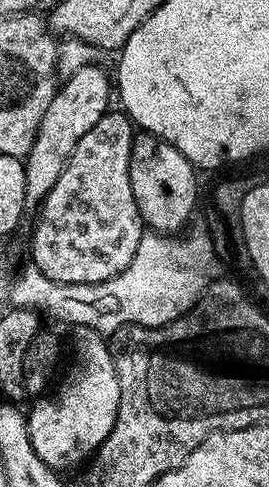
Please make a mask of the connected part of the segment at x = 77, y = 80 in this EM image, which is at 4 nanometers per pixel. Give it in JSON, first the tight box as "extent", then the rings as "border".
{"extent":[23,65,113,208],"border":[[[102,65],[86,66],[78,72],[66,75],[67,82],[58,87],[49,104],[45,108],[45,116],[41,120],[41,128],[37,132],[37,140],[33,140],[33,148],[23,163],[25,168],[25,204],[28,208],[42,206],[45,196],[53,190],[53,184],[57,184],[57,176],[65,168],[67,158],[77,148],[77,140],[101,120],[101,116],[107,113],[109,103],[113,98],[113,78],[102,70]]]}

